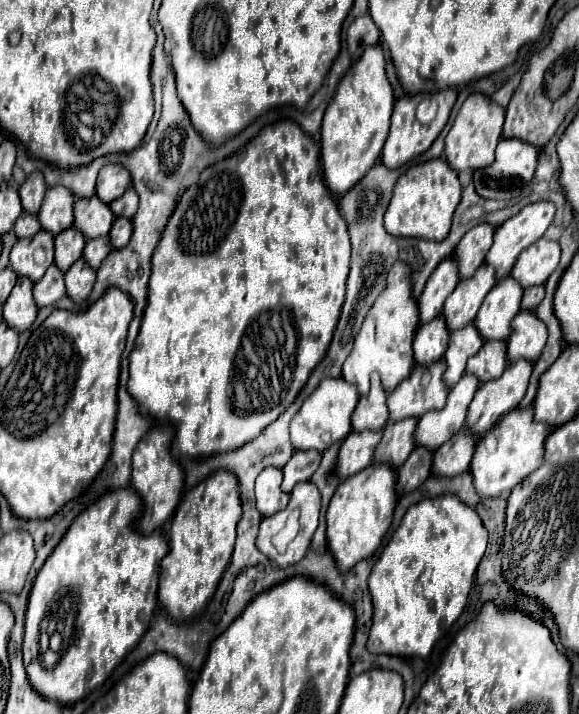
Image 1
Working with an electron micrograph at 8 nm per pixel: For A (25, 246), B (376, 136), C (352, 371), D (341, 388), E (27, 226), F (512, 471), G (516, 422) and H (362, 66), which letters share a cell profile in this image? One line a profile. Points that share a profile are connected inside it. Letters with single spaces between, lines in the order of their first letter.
A
B H
C
D
E
F G

